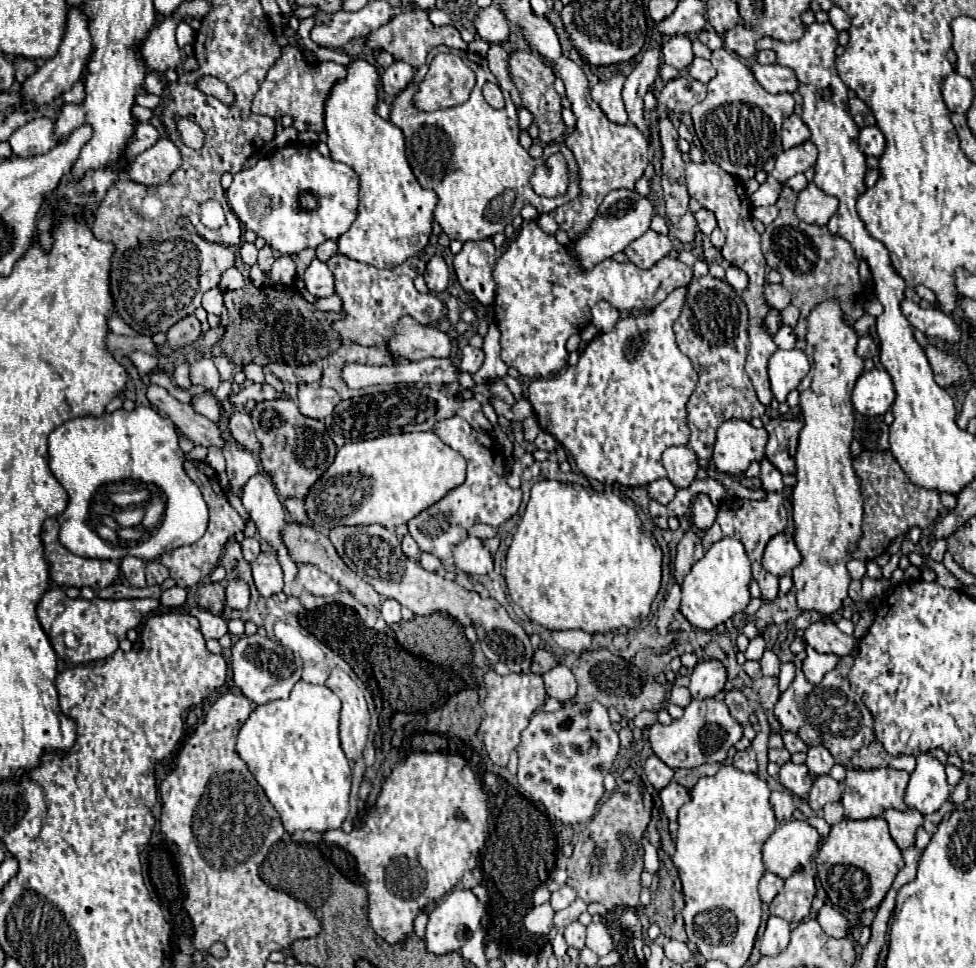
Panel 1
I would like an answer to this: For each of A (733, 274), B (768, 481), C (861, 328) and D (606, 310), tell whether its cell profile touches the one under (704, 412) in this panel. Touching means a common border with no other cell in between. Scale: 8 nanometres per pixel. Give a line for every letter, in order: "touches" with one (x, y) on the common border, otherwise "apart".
A: touches (731, 286)
B: apart
C: apart
D: apart

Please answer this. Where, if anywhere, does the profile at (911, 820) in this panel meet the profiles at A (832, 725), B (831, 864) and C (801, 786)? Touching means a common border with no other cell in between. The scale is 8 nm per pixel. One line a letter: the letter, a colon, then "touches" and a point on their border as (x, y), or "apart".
A: apart
B: touches (890, 833)
C: apart

